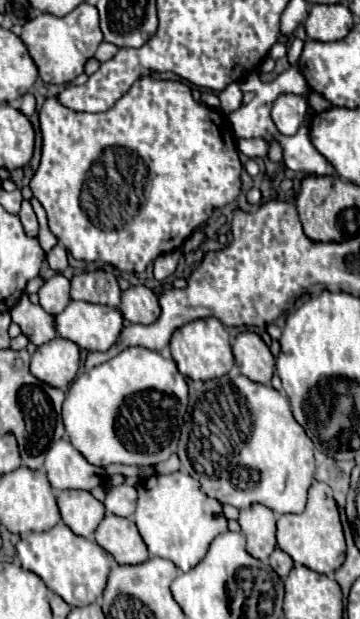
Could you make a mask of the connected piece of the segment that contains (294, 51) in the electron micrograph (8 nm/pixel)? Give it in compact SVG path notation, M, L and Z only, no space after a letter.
M294 38L294 40L290 42L290 46L288 46L288 60L290 60L292 66L298 64L298 58L300 58L300 54L302 54L302 46L304 46L304 42L298 40L298 38Z

